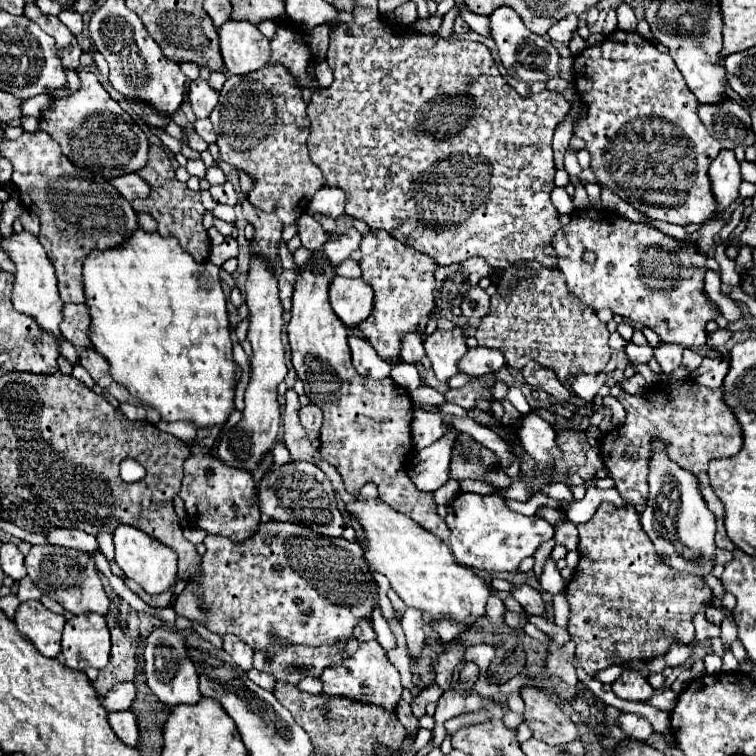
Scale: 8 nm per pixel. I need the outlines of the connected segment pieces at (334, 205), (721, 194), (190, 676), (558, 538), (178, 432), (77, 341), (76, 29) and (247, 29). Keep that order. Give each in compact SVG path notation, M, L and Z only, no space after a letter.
M323 186L311 200L307 214L325 214L331 218L339 218L345 210L345 192L341 188Z
M733 150L719 152L719 156L709 166L709 178L715 192L715 200L719 202L719 212L723 212L739 196L741 184L741 170Z
M159 626L145 640L145 676L147 686L157 696L159 702L167 706L167 710L179 704L197 704L199 702L199 676L191 660L187 660L187 652L183 652L183 640L175 636L175 632L167 632L167 628Z
M565 520L557 525L554 530L556 544L563 544L569 547L569 551L577 550L579 543L578 530L569 520Z
M159 422L157 428L161 432L167 432L167 434L173 434L177 436L179 440L193 440L197 436L197 426L193 422Z
M65 304L63 306L63 322L59 324L59 330L65 340L79 348L89 348L89 316L87 316L87 306L85 304Z
M63 11L58 15L59 20L63 22L74 35L82 32L83 17L77 12Z
M227 20L219 28L219 52L229 74L247 74L267 64L271 48L269 40L257 26Z

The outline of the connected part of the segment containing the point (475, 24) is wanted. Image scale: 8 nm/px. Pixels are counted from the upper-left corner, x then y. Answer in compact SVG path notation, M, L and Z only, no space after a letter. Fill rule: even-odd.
M465 10L459 14L469 26L471 30L475 30L477 34L491 38L491 28L489 28L489 16L477 16L477 14L465 14Z

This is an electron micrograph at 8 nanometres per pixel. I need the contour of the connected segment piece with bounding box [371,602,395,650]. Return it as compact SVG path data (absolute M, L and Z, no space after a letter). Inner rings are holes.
M375 602L375 608L373 608L373 614L371 614L371 620L373 620L373 628L377 632L377 642L385 648L385 650L391 650L395 648L395 636L381 612L381 606Z

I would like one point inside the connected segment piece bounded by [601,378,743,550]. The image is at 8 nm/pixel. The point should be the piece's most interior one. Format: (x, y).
(697, 426)

